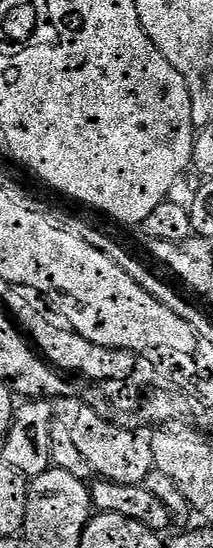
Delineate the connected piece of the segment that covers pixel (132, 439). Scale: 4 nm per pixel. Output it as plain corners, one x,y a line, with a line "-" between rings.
81,407
76,421
70,424
74,446
82,450
89,469
97,477
110,482
122,482
123,484
143,484
144,479
155,468
154,450
152,449
152,437
143,431
123,429
114,426
104,418
100,418
92,408

